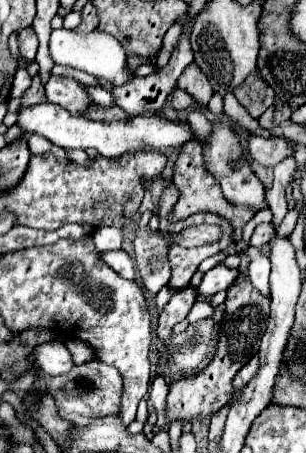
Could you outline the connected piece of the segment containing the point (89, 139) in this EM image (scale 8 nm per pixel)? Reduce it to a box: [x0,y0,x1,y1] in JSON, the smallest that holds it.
[18,103,192,157]

